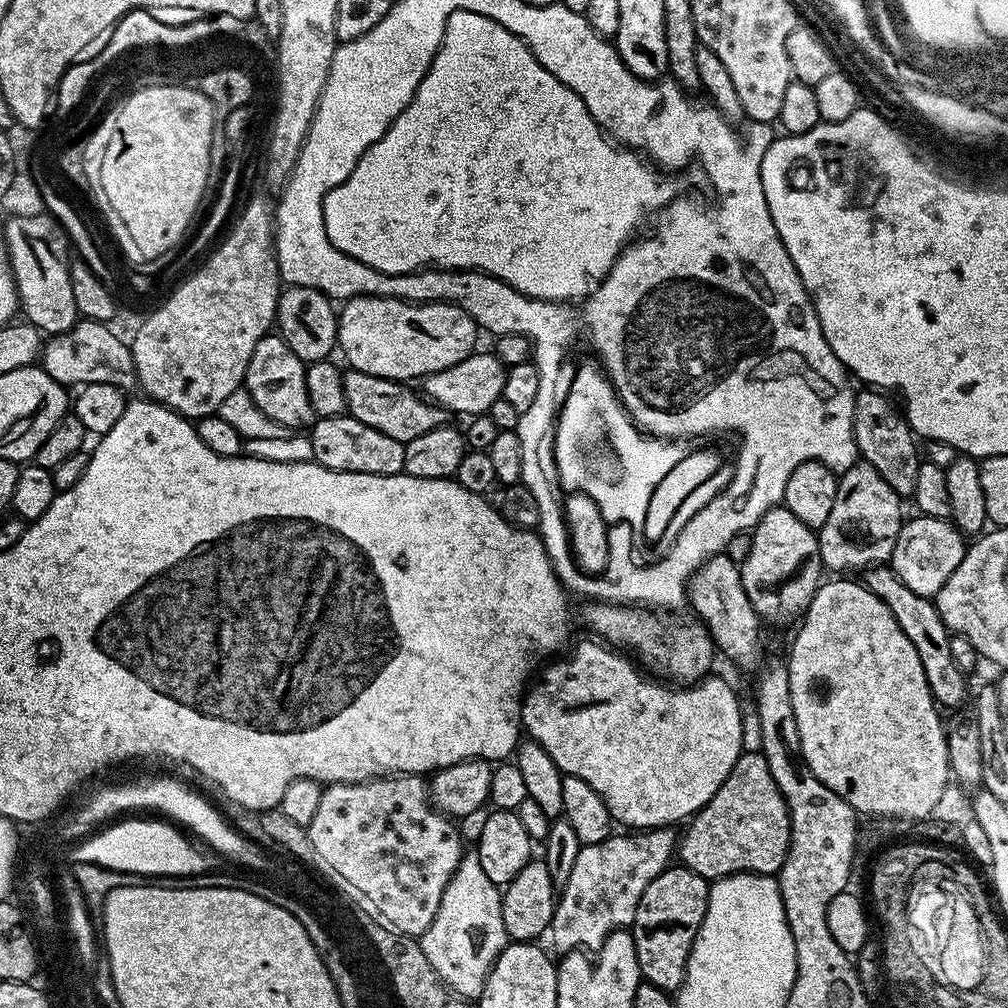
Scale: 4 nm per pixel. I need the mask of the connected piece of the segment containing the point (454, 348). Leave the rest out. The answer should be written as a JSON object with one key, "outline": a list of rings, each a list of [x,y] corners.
{"outline":[[[356,296],[343,301],[336,325],[338,348],[344,351],[351,371],[401,382],[412,382],[415,376],[430,376],[462,362],[477,351],[476,335],[472,316],[457,304],[397,300],[394,296]]]}

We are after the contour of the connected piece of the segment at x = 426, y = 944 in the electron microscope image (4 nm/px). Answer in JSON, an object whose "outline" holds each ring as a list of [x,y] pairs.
{"outline":[[[474,850],[465,851],[442,894],[434,922],[430,922],[424,935],[419,937],[430,966],[448,988],[465,1000],[479,1001],[493,962],[509,943],[510,937],[502,922],[501,895],[498,885],[490,882],[482,870],[478,854]]]}

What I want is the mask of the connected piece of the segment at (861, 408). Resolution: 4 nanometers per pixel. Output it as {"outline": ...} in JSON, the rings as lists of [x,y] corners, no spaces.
{"outline":[[[860,390],[855,393],[854,426],[852,433],[856,439],[856,451],[862,457],[863,463],[874,466],[882,478],[886,478],[886,486],[897,492],[901,498],[911,497],[914,482],[918,482],[918,470],[922,463],[922,452],[916,449],[917,437],[908,425],[908,417],[903,415],[899,407],[892,405],[891,395],[880,390]]]}

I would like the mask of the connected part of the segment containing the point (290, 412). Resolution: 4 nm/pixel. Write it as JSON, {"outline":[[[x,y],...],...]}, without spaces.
{"outline":[[[269,334],[261,338],[258,346],[254,346],[254,354],[250,354],[250,366],[244,375],[243,387],[266,417],[282,426],[308,430],[317,415],[310,406],[310,394],[306,394],[305,367],[305,361],[300,360],[290,346],[286,346],[279,334]]]}

